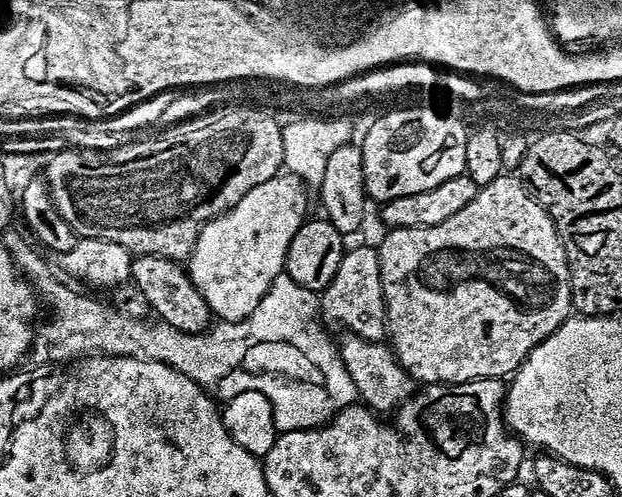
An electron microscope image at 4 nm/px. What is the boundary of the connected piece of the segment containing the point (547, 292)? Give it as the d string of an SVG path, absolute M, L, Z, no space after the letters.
M502 176L491 180L491 184L478 189L475 200L467 204L467 208L459 208L455 216L443 220L443 224L430 226L394 226L389 235L376 247L379 256L379 272L385 297L385 320L387 323L387 342L393 355L399 360L401 367L421 384L452 384L454 382L470 382L476 378L500 378L512 375L521 367L523 360L536 348L544 338L551 336L561 327L561 323L570 317L570 299L557 298L561 289L566 289L569 281L569 262L565 257L565 248L561 244L561 236L557 226L549 219L549 211L533 199L533 195L525 189L520 177Z

